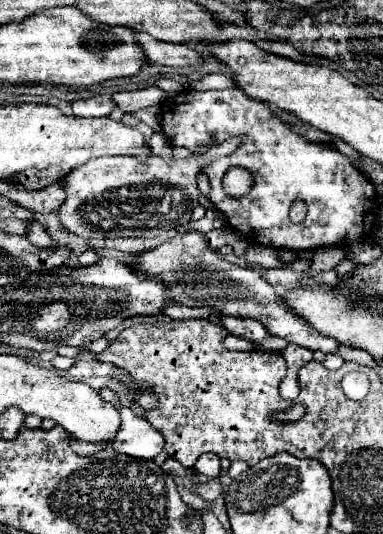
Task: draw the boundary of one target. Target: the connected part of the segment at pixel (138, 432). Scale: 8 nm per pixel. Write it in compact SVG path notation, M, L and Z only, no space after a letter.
M119 404L121 428L113 440L113 450L133 458L153 460L163 450L163 436L143 418L135 416L127 406Z

